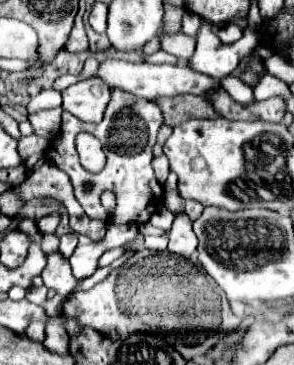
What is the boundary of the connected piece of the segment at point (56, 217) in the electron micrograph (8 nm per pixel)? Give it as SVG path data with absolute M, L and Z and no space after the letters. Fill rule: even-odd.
M50 213L50 215L44 215L36 221L36 227L42 231L42 233L54 233L56 227L60 225L60 213Z

